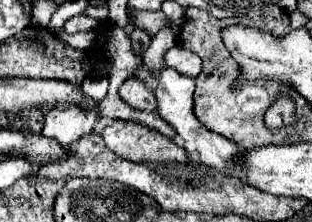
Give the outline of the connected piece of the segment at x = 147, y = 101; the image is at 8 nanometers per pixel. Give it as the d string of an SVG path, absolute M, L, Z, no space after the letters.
M126 79L120 89L118 95L134 109L142 109L142 111L154 111L156 109L156 97L150 89L144 89L144 85L140 85L140 81L134 79Z

